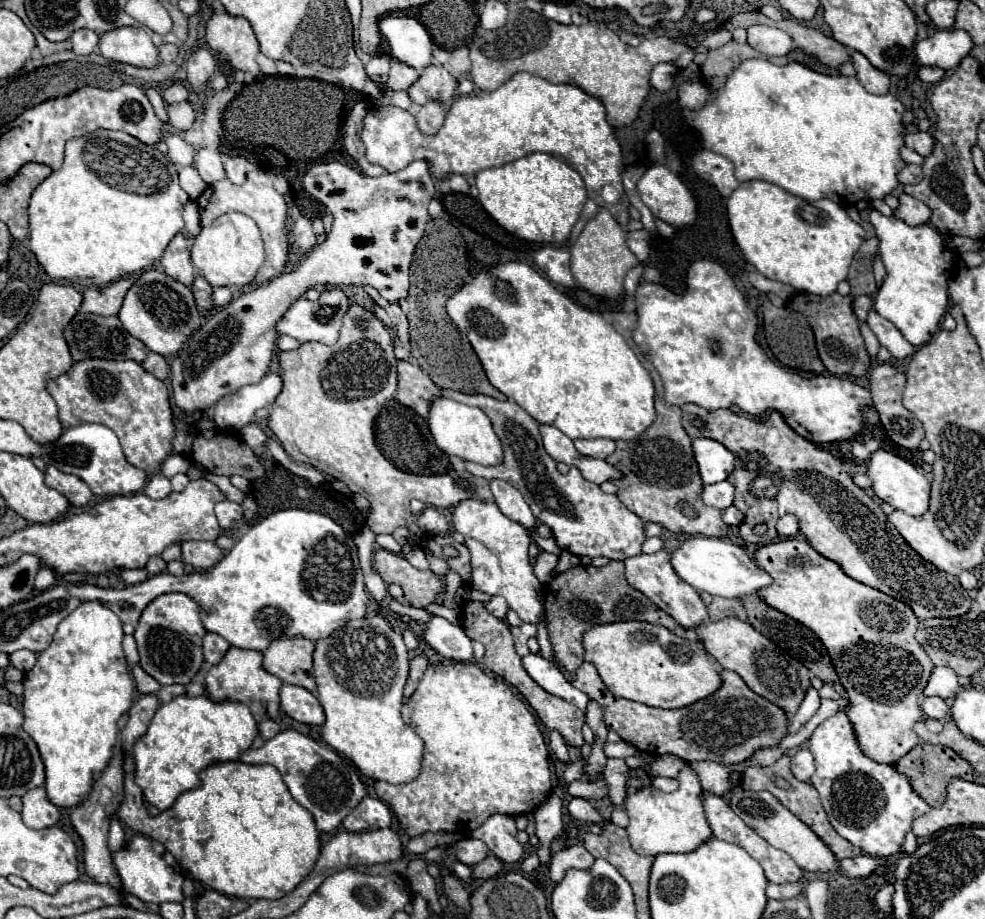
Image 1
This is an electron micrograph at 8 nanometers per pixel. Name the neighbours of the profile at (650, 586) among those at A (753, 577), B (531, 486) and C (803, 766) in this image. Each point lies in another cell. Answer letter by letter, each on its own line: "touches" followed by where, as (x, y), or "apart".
A: touches (681, 578)
B: touches (632, 556)
C: apart

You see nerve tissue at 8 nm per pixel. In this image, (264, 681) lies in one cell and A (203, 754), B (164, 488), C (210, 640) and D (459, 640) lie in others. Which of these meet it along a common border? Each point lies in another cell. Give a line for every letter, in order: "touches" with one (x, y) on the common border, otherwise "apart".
A: touches (237, 702)
B: apart
C: touches (221, 658)
D: apart

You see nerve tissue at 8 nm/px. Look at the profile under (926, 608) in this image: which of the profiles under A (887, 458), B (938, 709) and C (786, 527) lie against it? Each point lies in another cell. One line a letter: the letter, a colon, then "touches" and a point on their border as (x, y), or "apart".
A: touches (875, 497)
B: apart
C: touches (782, 516)

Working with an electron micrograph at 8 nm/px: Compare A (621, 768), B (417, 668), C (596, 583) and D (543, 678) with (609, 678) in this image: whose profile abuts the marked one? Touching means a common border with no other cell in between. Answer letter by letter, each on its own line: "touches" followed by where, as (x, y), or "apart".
A: apart
B: apart
C: touches (625, 620)
D: apart

